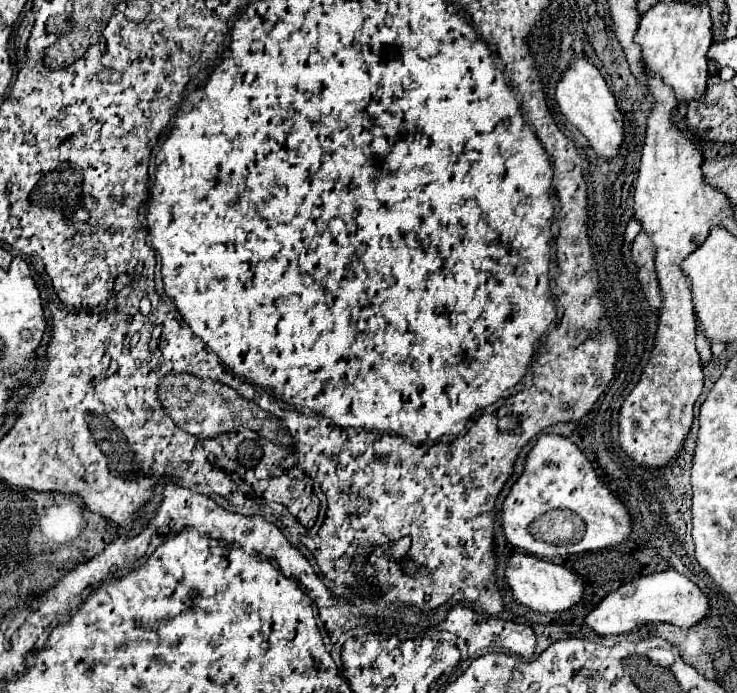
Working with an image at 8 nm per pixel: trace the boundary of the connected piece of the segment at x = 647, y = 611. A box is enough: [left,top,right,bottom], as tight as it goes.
[584,569,708,635]

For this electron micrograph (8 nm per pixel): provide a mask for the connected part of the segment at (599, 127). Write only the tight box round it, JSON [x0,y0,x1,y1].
[556,55,624,161]

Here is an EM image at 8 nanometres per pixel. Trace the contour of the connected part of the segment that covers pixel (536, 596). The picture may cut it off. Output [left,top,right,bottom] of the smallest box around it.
[506,553,584,613]

